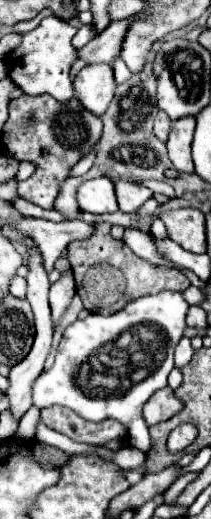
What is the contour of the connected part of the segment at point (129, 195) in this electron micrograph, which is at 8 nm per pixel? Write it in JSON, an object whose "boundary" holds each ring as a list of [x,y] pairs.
{"boundary":[[[129,180],[115,182],[115,194],[117,194],[121,212],[135,212],[141,208],[141,204],[145,204],[145,200],[149,200],[153,196],[153,192],[149,188],[141,186],[137,182],[129,182]]]}

